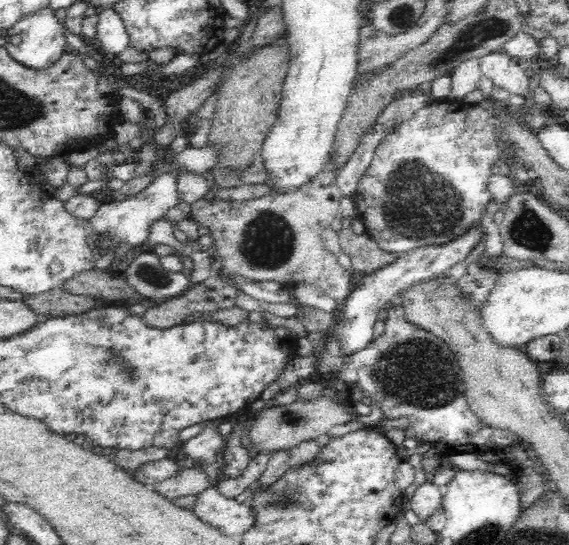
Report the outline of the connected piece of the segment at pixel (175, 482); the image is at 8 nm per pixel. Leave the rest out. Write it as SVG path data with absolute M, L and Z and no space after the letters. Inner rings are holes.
M187 466L177 476L171 476L167 480L151 484L151 488L159 496L163 496L165 500L173 502L175 498L183 498L183 496L189 496L189 494L199 494L201 496L211 486L209 486L209 478L199 468Z

